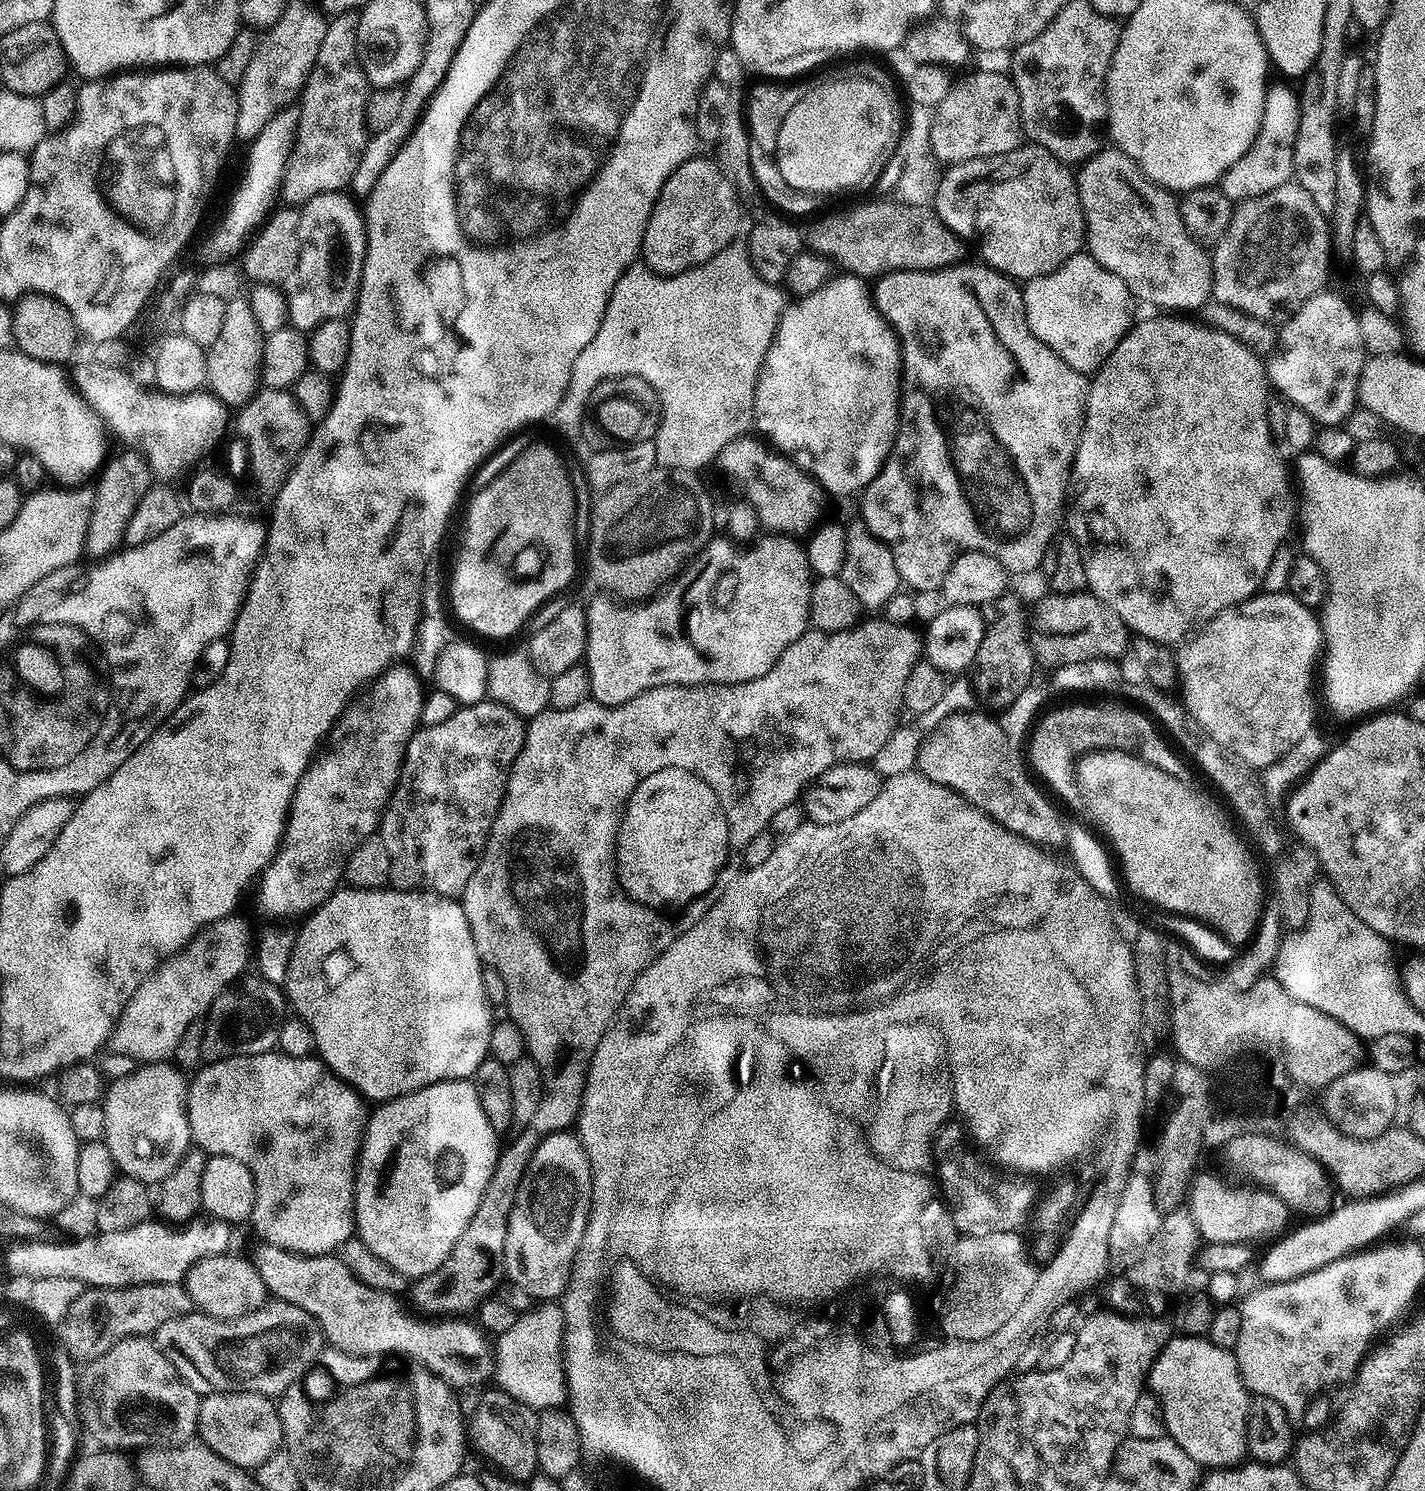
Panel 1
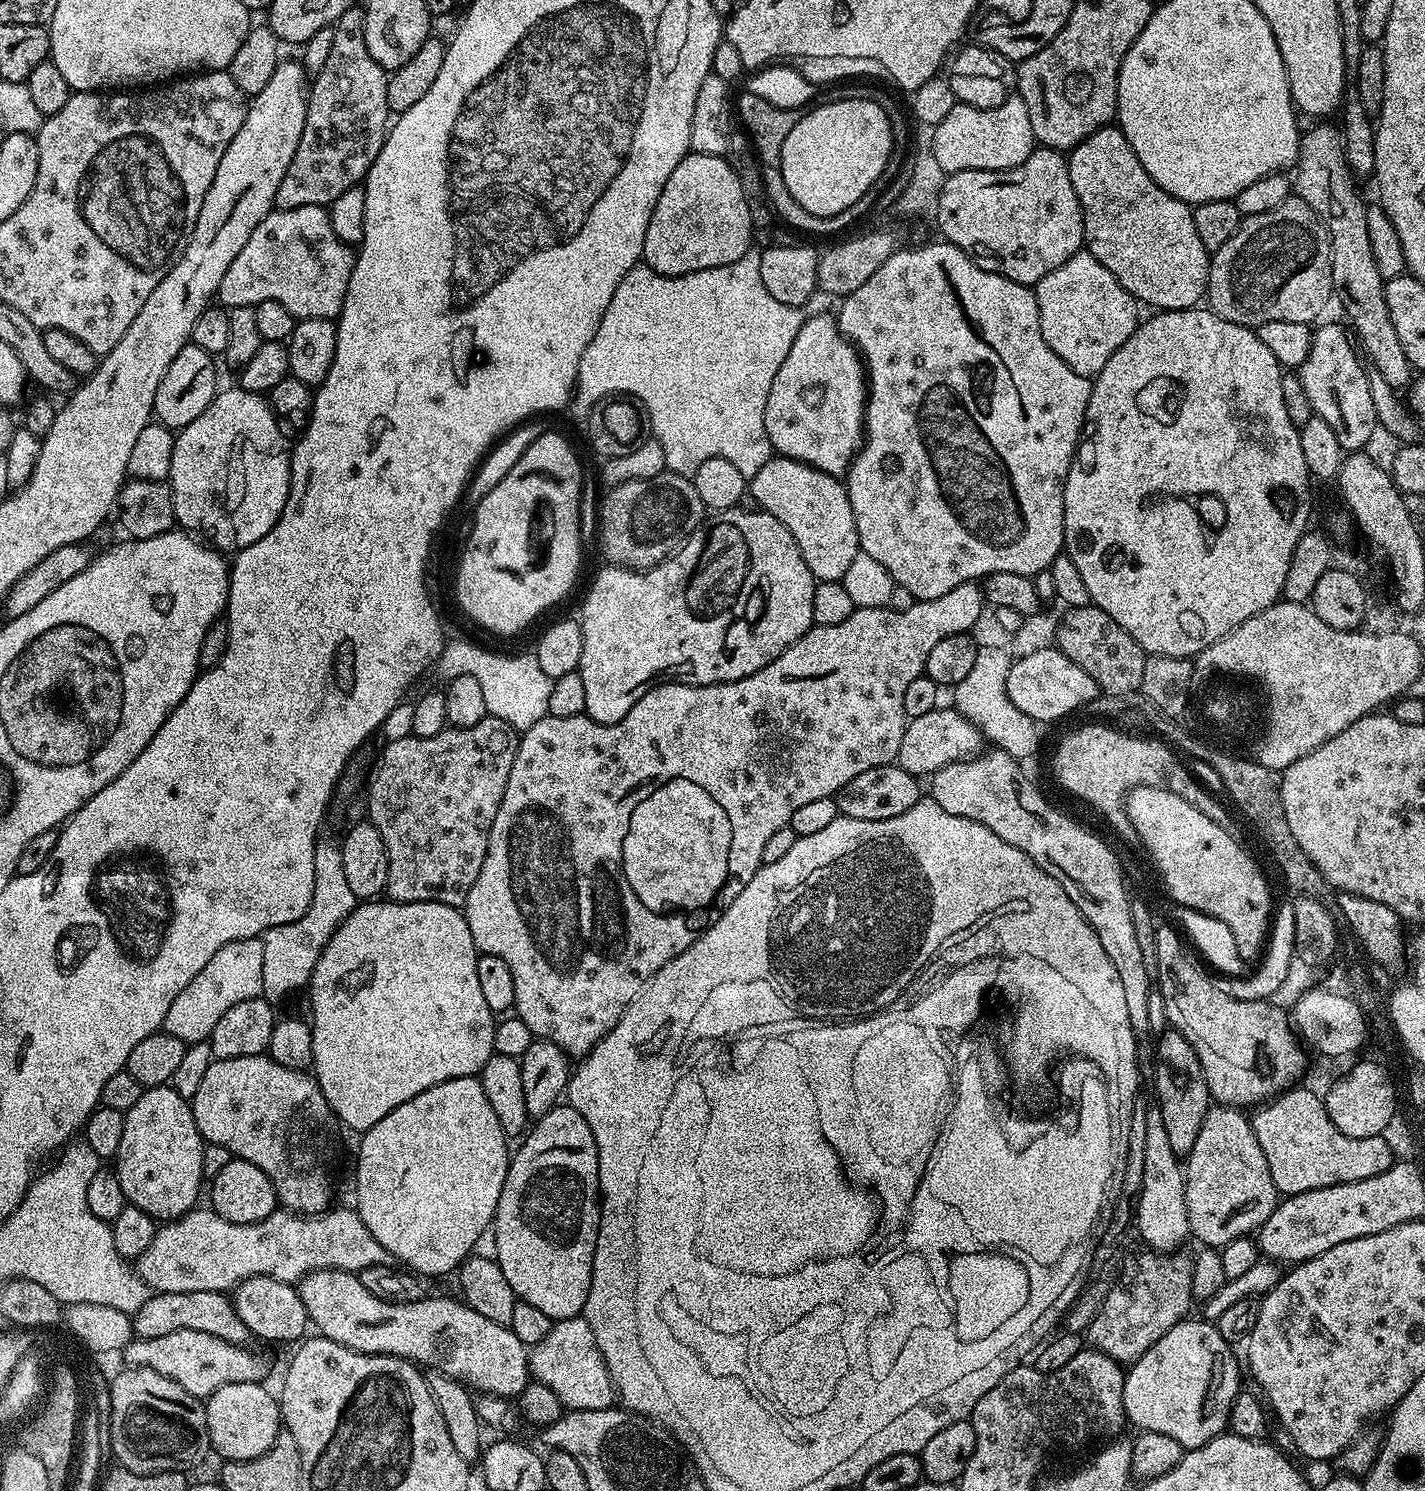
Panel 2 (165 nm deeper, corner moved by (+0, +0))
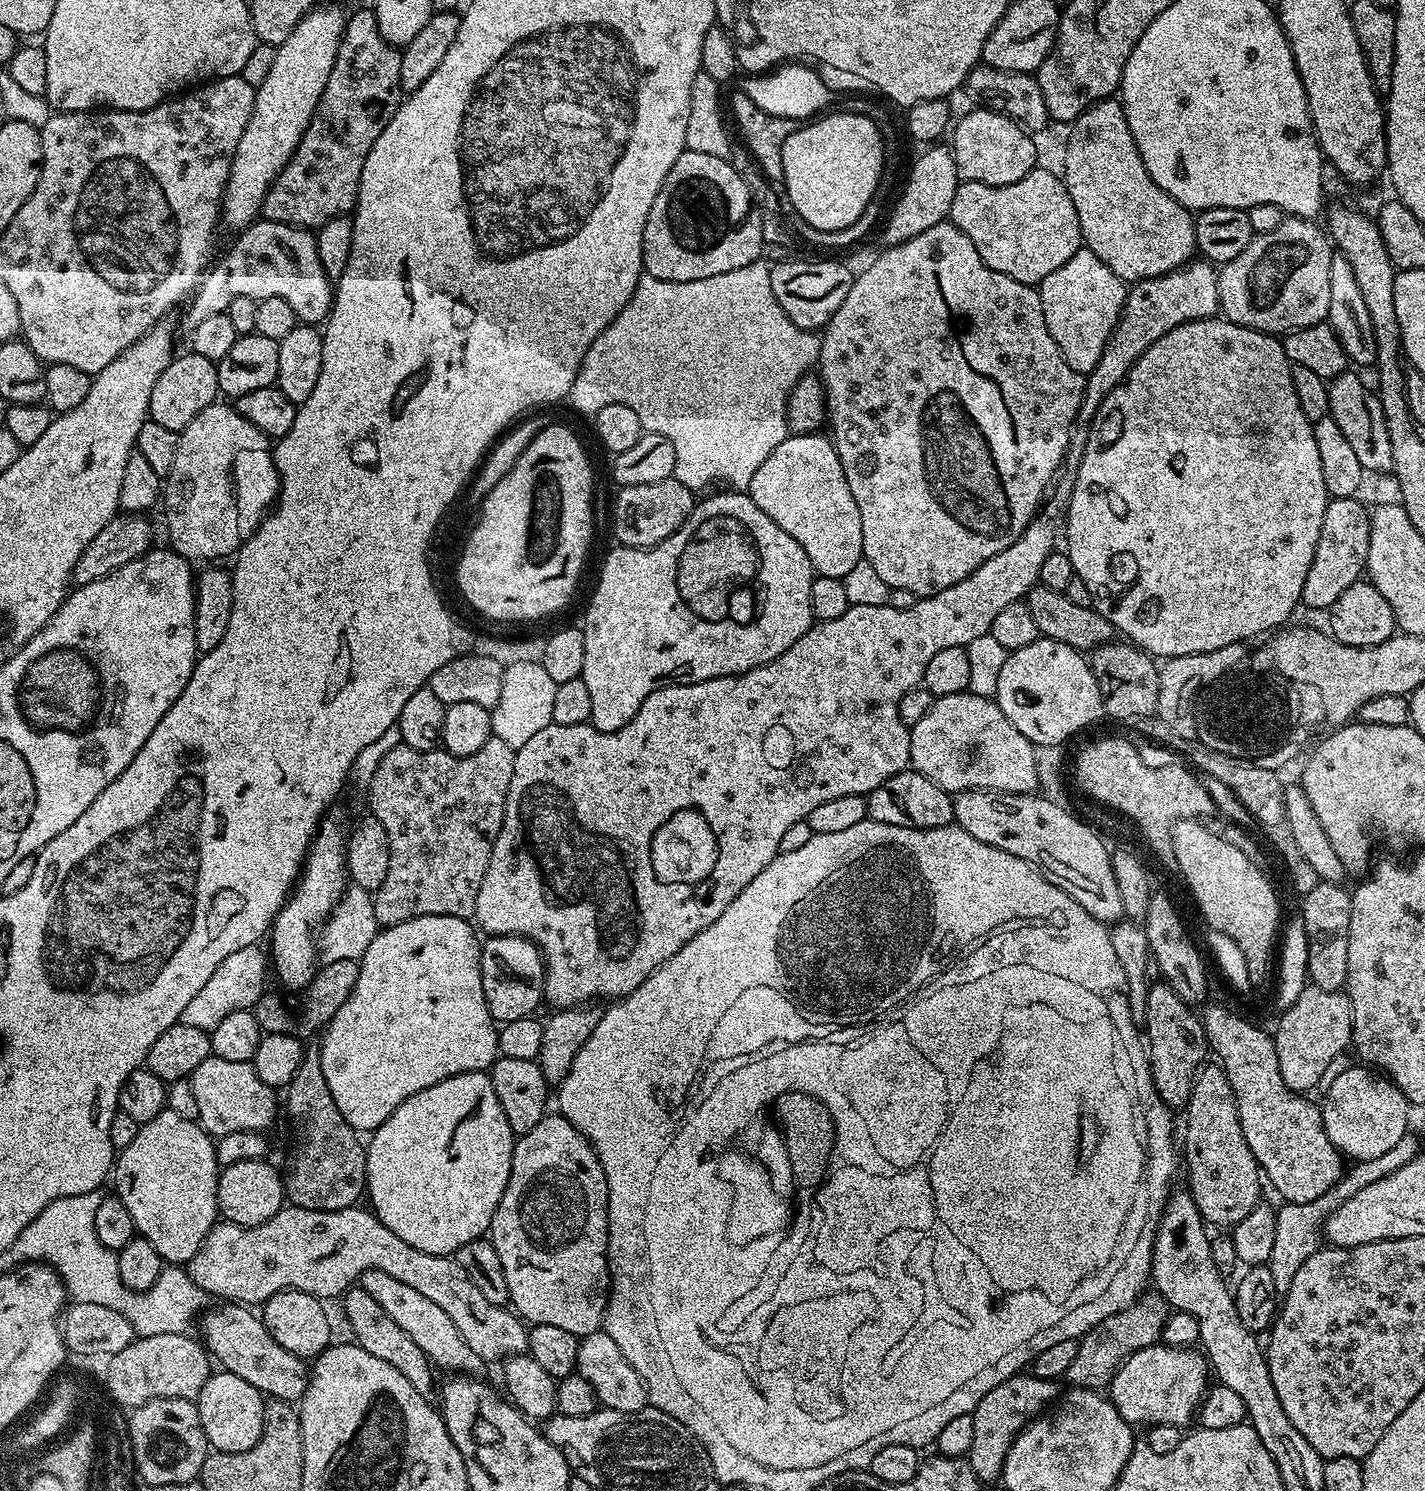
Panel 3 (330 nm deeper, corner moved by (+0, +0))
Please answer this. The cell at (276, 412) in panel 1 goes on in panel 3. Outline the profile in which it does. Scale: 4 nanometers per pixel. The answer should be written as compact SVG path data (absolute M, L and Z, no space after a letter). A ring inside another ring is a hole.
M217 402L206 406L206 410L202 410L202 414L198 414L198 418L184 428L174 454L174 466L170 466L162 484L162 509L164 520L168 523L168 536L172 539L171 551L189 562L220 562L223 556L231 557L239 549L242 539L238 534L236 516L216 516L216 496L220 496L220 492L212 492L212 476L216 476L216 480L227 479L226 468L237 448L266 448L269 442L269 437L253 423L246 422L246 418L242 418L242 414L238 414L231 403Z

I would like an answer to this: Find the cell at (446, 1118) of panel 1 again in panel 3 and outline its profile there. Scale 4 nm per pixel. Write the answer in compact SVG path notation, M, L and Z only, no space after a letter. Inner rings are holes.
M487 1071L463 1072L457 1076L446 1078L434 1086L426 1086L426 1090L418 1090L418 1094L406 1098L406 1102L402 1102L402 1106L398 1106L398 1110L394 1110L390 1114L390 1118L386 1118L386 1122L382 1122L382 1126L378 1126L376 1131L371 1133L369 1140L366 1144L366 1196L372 1199L371 1211L376 1213L378 1219L387 1228L394 1230L394 1234L398 1234L398 1238L402 1238L402 1242L410 1242L410 1246L414 1246L414 1250L426 1250L426 1254L452 1256L459 1248L466 1246L466 1242L481 1239L491 1229L494 1210L498 1210L498 1202L502 1202L502 1194L506 1190L506 1182L510 1178L512 1151L516 1140L510 1130L510 1122L506 1122L506 1114L502 1114L502 1102L498 1102L498 1094L494 1094L492 1077Z

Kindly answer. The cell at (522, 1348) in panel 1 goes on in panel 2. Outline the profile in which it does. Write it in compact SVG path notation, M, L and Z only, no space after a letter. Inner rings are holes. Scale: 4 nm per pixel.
M583 1315L555 1321L550 1334L546 1334L542 1342L531 1345L528 1366L535 1383L550 1386L550 1390L558 1394L565 1409L573 1412L602 1410L617 1403L618 1397L612 1375L608 1373L602 1350L598 1350L594 1330L590 1330Z

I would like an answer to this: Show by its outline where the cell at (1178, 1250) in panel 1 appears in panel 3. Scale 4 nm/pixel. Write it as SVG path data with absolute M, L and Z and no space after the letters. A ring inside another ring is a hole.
M1158 1296L1139 1297L1119 1312L1102 1320L1090 1329L1078 1342L1078 1354L1067 1370L1065 1379L1069 1385L1085 1390L1102 1390L1111 1385L1112 1373L1140 1349L1149 1348L1162 1337L1162 1329L1168 1317L1165 1301Z

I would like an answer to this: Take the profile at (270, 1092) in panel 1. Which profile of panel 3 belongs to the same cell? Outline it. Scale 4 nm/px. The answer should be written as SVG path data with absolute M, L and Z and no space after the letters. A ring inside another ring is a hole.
M208 1056L190 1075L198 1101L198 1123L209 1136L219 1138L235 1132L264 1132L276 1120L277 1093L253 1070L249 1062L226 1062Z

